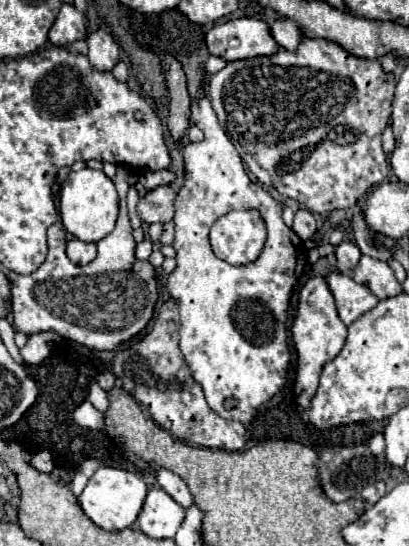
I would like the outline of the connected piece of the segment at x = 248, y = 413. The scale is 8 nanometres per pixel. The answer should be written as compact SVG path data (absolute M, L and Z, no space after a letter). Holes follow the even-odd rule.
M203 97L203 99L197 101L197 103L193 103L193 107L191 107L191 123L195 123L195 125L205 133L205 139L203 139L201 143L189 143L189 145L185 145L185 149L183 149L185 181L183 181L183 187L179 189L179 193L177 193L177 199L175 199L175 217L173 217L173 221L175 221L175 241L173 241L173 247L175 247L175 251L177 251L177 257L175 257L175 259L177 259L177 267L175 267L175 271L167 277L167 291L169 291L169 295L173 297L173 301L175 301L177 309L179 309L179 315L181 315L181 329L179 329L181 351L183 351L183 355L185 355L187 365L189 365L191 371L193 371L193 379L203 387L205 399L207 399L209 407L211 407L215 413L219 413L221 417L225 417L225 419L241 421L241 423L247 425L247 423L253 419L257 407L259 407L261 403L265 403L267 399L271 399L271 397L283 387L283 383L285 383L287 367L289 367L289 363L291 363L291 351L289 351L289 345L287 345L287 309L289 309L289 299L291 299L291 293L293 293L293 287L297 285L297 279L299 279L299 275L301 275L301 271L303 271L303 265L305 265L305 261L307 261L307 259L305 259L305 253L307 253L307 251L305 251L303 241L295 235L295 231L289 229L289 227L283 223L279 201L277 201L273 195L269 195L261 185L253 183L253 181L247 177L245 167L243 167L243 161L241 161L241 155L237 153L237 149L235 149L235 145L231 143L229 135L221 129L221 125L219 125L219 121L217 121L217 117L215 117L215 113L213 113L211 103L209 103L207 97ZM235 209L257 209L257 211L261 213L263 221L265 221L265 225L267 225L267 239L265 239L265 245L263 245L261 255L259 255L255 261L251 261L249 265L239 265L239 267L229 265L227 261L215 257L215 253L213 253L213 249L211 249L211 243L209 243L209 229L211 229L211 225L213 225L219 217L223 217L225 213L235 211Z

